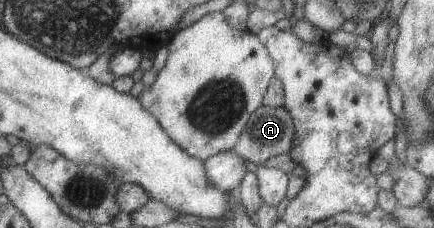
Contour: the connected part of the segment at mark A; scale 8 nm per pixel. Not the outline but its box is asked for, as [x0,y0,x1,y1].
[230,105,293,165]

